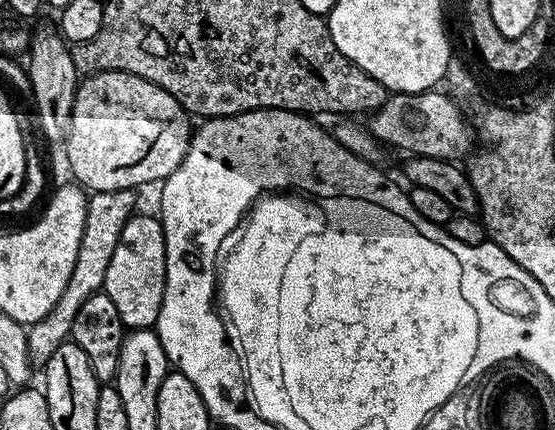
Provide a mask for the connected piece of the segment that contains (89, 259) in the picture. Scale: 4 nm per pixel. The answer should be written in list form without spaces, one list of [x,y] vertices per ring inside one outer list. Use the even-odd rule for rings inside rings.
[[[127,188],[94,192],[88,196],[86,227],[82,230],[82,243],[78,245],[78,258],[74,262],[70,282],[66,282],[66,290],[62,290],[52,309],[37,324],[27,329],[28,353],[33,365],[43,366],[50,362],[50,354],[54,354],[54,350],[58,350],[58,346],[65,344],[71,337],[74,317],[78,315],[82,302],[103,289],[110,258],[114,258],[114,250],[118,250],[120,245],[122,226],[137,211],[136,195],[133,189]]]

